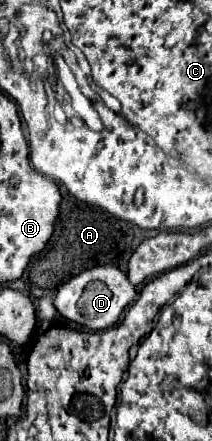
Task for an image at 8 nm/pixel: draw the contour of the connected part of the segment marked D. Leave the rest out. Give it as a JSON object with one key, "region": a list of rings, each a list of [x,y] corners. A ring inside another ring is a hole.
{"region":[[[109,264],[109,266],[95,266],[89,270],[83,270],[75,278],[71,278],[67,284],[59,288],[53,304],[65,320],[85,326],[91,332],[99,332],[99,330],[113,328],[119,322],[123,310],[129,304],[133,304],[133,300],[135,300],[133,284],[117,266]]]}

